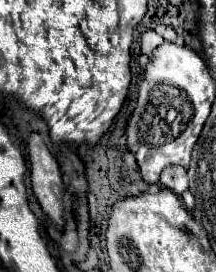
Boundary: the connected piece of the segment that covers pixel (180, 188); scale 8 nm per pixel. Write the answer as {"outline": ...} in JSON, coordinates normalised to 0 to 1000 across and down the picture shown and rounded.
{"outline":[[[778,607],[741,643],[741,680],[806,702],[815,717],[843,717],[870,695],[861,621],[833,607]]]}

